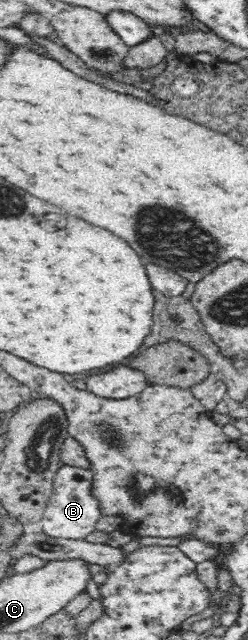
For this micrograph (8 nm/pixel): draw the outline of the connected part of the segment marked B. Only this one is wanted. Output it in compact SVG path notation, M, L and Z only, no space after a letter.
M62 465L52 481L52 494L45 502L42 532L51 537L83 540L95 531L95 524L102 517L99 502L92 496L94 471L73 465Z

